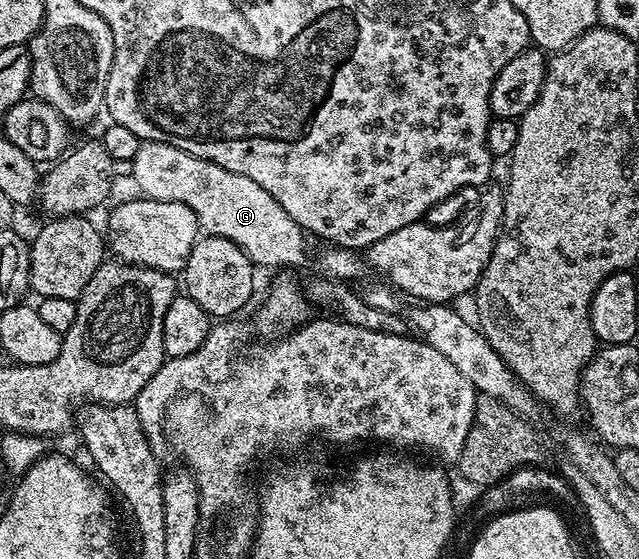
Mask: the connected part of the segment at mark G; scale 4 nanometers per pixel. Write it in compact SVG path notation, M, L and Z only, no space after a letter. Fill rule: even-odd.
M141 142L138 153L130 164L132 175L140 186L141 196L158 201L178 201L182 205L190 205L200 222L201 232L218 237L226 237L226 241L234 241L248 256L257 268L276 267L275 269L295 269L304 259L304 239L306 233L262 185L250 181L250 177L242 177L242 173L230 173L230 169L222 169L222 165L214 165L214 161L206 161L202 157L194 157L182 149L169 143Z

